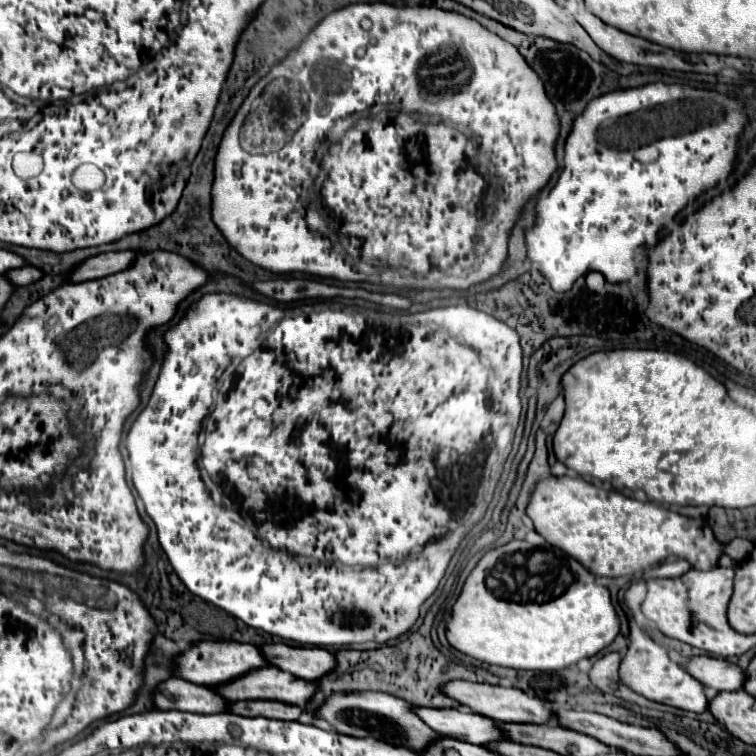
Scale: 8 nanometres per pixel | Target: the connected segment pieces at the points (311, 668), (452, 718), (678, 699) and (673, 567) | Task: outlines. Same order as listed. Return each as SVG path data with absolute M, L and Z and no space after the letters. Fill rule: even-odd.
M270 643L262 645L260 653L274 667L306 681L320 679L328 671L332 671L334 655L322 647L292 647L286 643Z
M412 707L412 711L438 735L452 737L458 741L484 745L490 741L504 739L500 731L496 731L496 721L476 715L472 711L460 709L428 709L428 707Z
M630 623L630 645L626 655L620 661L618 675L628 689L632 689L634 693L650 701L692 711L692 713L704 713L708 709L708 699L702 691L702 685L692 675L688 675L678 663L672 663L664 647L654 643L640 627L636 627L636 623Z
M678 559L678 561L672 561L672 563L664 563L656 569L650 569L648 577L678 577L678 575L686 573L688 569L690 569L690 563Z

